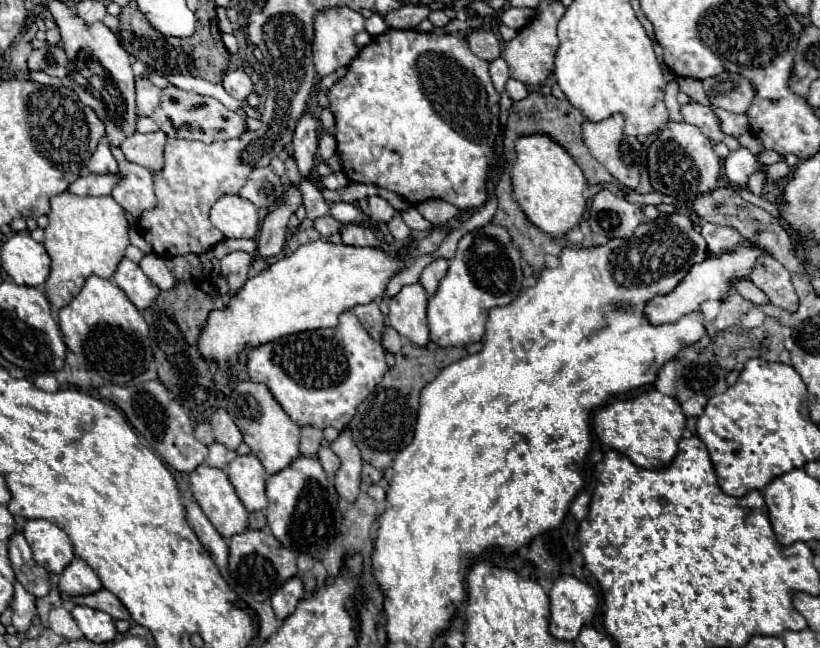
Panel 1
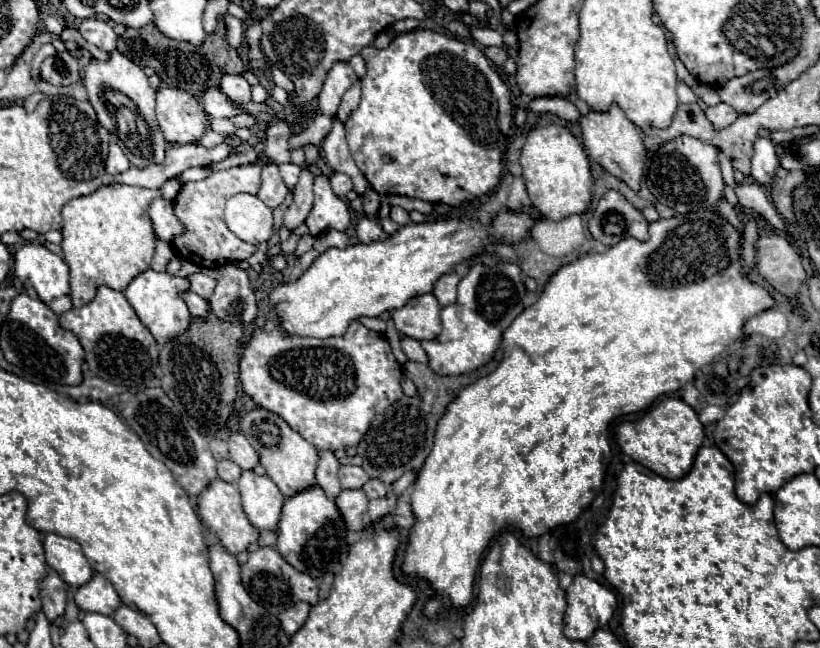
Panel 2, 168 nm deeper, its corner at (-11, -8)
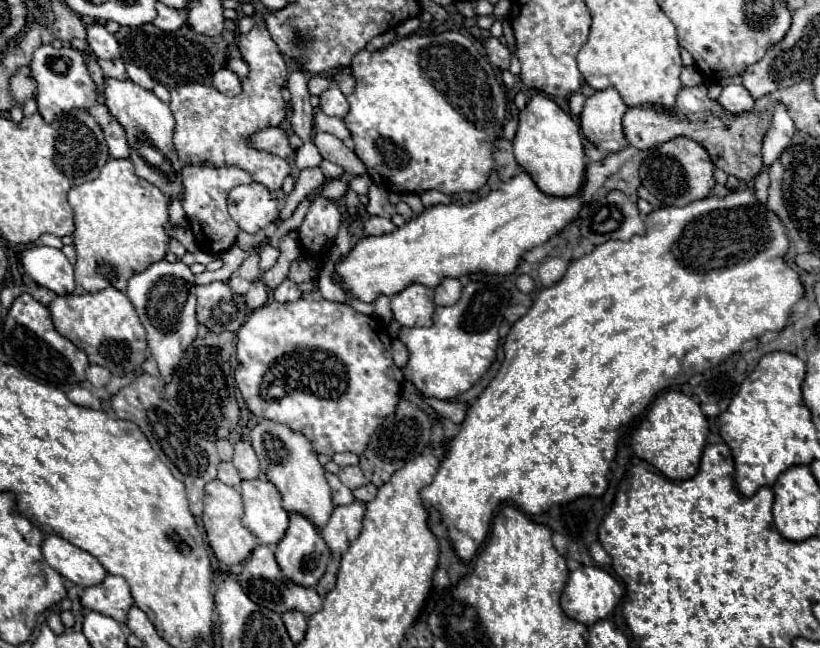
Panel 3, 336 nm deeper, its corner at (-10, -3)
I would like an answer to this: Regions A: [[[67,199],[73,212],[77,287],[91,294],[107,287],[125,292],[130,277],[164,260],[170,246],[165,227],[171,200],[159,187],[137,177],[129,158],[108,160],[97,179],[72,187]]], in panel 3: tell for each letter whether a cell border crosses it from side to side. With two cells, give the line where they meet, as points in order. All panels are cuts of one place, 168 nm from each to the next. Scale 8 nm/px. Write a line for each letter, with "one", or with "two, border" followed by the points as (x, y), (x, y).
A: one

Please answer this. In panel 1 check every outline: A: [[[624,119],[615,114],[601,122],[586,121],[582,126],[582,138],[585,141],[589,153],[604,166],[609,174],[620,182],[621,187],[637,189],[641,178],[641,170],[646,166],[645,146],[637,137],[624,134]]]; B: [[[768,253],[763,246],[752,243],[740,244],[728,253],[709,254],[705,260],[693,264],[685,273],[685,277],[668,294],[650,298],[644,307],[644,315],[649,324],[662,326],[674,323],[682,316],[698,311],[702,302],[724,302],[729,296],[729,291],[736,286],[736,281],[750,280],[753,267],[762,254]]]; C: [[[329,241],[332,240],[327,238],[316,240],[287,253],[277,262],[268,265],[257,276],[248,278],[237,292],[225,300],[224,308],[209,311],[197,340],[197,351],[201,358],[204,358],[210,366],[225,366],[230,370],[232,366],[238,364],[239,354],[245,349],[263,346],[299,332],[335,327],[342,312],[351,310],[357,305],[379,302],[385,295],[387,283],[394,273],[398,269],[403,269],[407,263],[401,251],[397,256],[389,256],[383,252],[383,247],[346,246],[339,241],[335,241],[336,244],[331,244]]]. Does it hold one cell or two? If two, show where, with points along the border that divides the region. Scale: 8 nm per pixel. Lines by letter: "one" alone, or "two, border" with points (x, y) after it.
A: one
B: one
C: one

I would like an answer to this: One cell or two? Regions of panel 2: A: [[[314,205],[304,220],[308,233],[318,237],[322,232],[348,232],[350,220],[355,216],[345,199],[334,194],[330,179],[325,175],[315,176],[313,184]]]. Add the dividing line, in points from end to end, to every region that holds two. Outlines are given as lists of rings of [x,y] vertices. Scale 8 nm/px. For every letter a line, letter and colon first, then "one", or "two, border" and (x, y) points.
A: one

